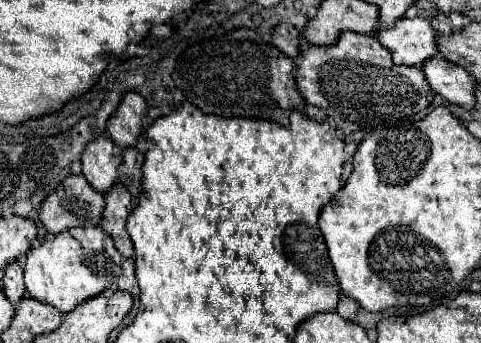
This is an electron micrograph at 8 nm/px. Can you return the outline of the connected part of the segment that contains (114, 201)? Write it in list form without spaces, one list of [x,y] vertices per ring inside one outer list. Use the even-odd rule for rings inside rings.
[[[119,182],[113,186],[111,192],[105,194],[105,210],[103,210],[103,218],[101,218],[101,228],[105,228],[105,232],[113,238],[117,250],[125,258],[133,256],[133,244],[125,230],[125,222],[133,210],[133,206],[135,204],[133,204],[131,194]]]

